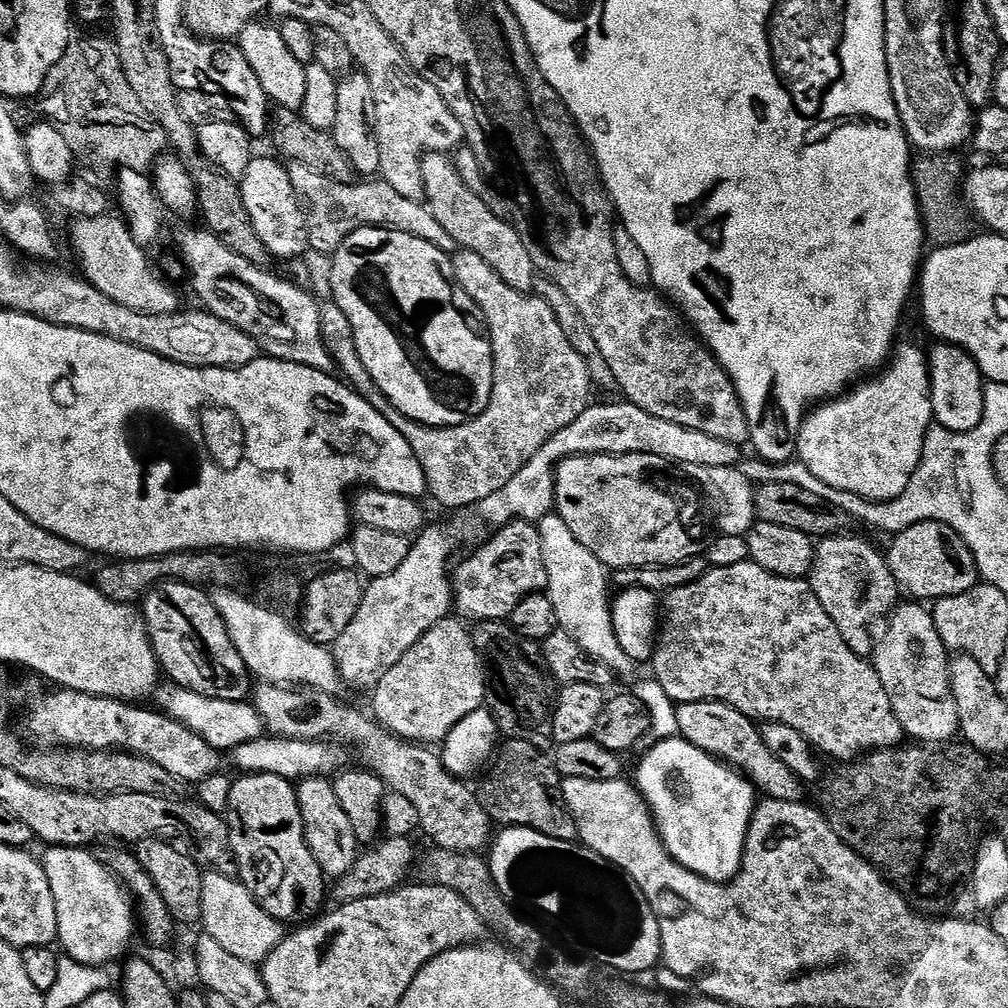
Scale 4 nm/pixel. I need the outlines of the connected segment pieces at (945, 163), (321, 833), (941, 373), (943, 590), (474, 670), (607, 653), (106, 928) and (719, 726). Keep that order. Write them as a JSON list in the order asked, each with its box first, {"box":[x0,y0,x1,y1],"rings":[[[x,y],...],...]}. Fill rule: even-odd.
[{"box":[910,152,973,248],"rings":[[[924,152],[910,164],[912,185],[916,188],[916,200],[920,204],[920,219],[924,221],[924,234],[927,243],[937,248],[945,248],[969,239],[973,231],[973,221],[965,205],[958,199],[957,193],[956,196],[952,193],[955,188],[957,191],[958,181],[961,179],[960,164],[954,157],[952,152]]]},{"box":[296,776,362,877],"rings":[[[312,776],[296,784],[296,793],[310,854],[314,854],[325,877],[344,876],[361,855],[362,842],[354,834],[354,826],[350,826],[350,817],[346,814],[346,810],[342,810],[338,794],[334,794],[332,780],[322,776]]]},{"box":[929,343,984,433],"rings":[[[937,343],[936,348],[929,351],[929,372],[931,374],[932,412],[935,423],[951,432],[966,433],[976,429],[984,417],[984,379],[976,360],[963,348],[954,344]]]},{"box":[886,520,978,602],"rings":[[[923,520],[891,537],[886,559],[896,583],[909,597],[920,602],[935,602],[943,596],[957,596],[976,587],[978,573],[974,554],[953,528],[942,522]],[[929,600],[929,601],[928,601]]]},{"box":[371,618,490,746],"rings":[[[449,618],[435,624],[397,664],[386,670],[386,674],[376,683],[371,693],[371,711],[375,719],[402,740],[419,742],[425,746],[435,745],[435,740],[443,742],[458,722],[468,714],[485,707],[490,689],[484,664],[480,661],[480,655],[472,641],[471,631],[467,627],[464,629],[465,625],[459,619],[455,619]]]},{"box":[538,515,634,677],"rings":[[[546,515],[538,522],[538,527],[548,575],[546,595],[550,602],[554,602],[557,625],[568,633],[571,640],[578,642],[578,646],[582,646],[585,657],[597,664],[604,664],[621,677],[630,675],[634,661],[626,654],[626,650],[622,650],[612,625],[610,592],[608,596],[609,569],[598,557],[590,554],[582,542],[578,542],[574,534],[570,534],[570,526],[566,526],[560,516]]]},{"box":[42,847,138,968],"rings":[[[49,847],[45,852],[48,853],[42,856],[42,863],[46,870],[46,878],[50,882],[50,890],[54,894],[54,906],[58,910],[58,944],[61,949],[64,947],[68,951],[65,952],[67,959],[95,968],[104,968],[115,960],[123,961],[129,955],[127,952],[132,939],[138,936],[138,917],[124,885],[100,861],[99,855],[92,853],[91,856],[88,853],[91,851],[87,847]]]},{"box":[677,700,801,800],"rings":[[[717,700],[686,702],[677,707],[677,718],[678,732],[683,740],[739,770],[761,793],[782,800],[795,800],[801,795],[801,781],[791,768],[778,762],[770,752],[766,742],[762,740],[757,721],[734,710],[734,706]]]}]

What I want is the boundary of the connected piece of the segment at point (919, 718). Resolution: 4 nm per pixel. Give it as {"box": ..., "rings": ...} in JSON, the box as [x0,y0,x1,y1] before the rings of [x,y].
{"box":[874,603,960,746],"rings":[[[901,603],[893,611],[884,637],[879,637],[874,653],[876,673],[886,686],[886,694],[890,694],[890,706],[898,714],[905,737],[913,736],[913,741],[924,746],[943,746],[960,732],[948,673],[950,653],[938,634],[938,626],[934,626],[931,611],[923,603],[908,603],[912,604]]]}

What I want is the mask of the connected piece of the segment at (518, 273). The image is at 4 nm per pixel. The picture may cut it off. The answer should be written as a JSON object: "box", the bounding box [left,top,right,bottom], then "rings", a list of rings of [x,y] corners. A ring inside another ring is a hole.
{"box":[422,152,538,293],"rings":[[[429,152],[422,159],[422,178],[424,179],[424,200],[426,207],[433,218],[446,230],[449,241],[460,248],[474,250],[474,254],[486,258],[488,265],[506,282],[506,286],[514,286],[514,290],[531,293],[536,284],[538,269],[536,263],[530,258],[530,250],[522,242],[515,223],[503,220],[494,209],[485,201],[483,195],[474,194],[466,182],[462,182],[462,174],[458,174],[451,155],[442,152]]]}

